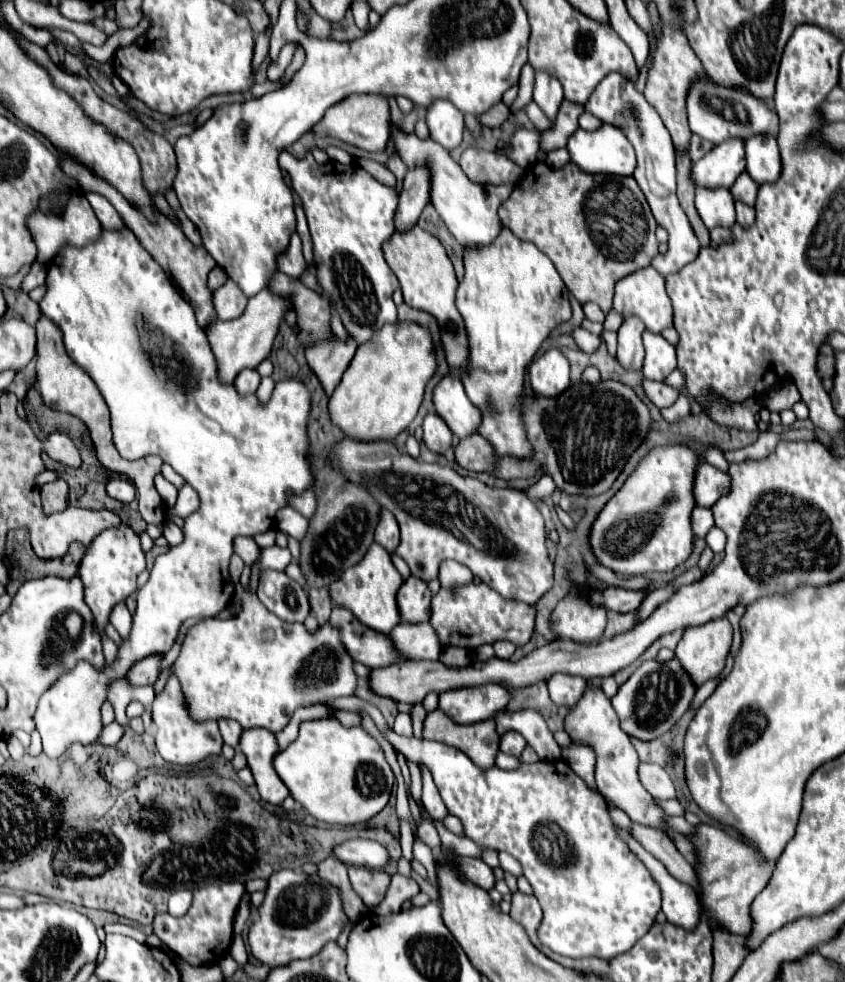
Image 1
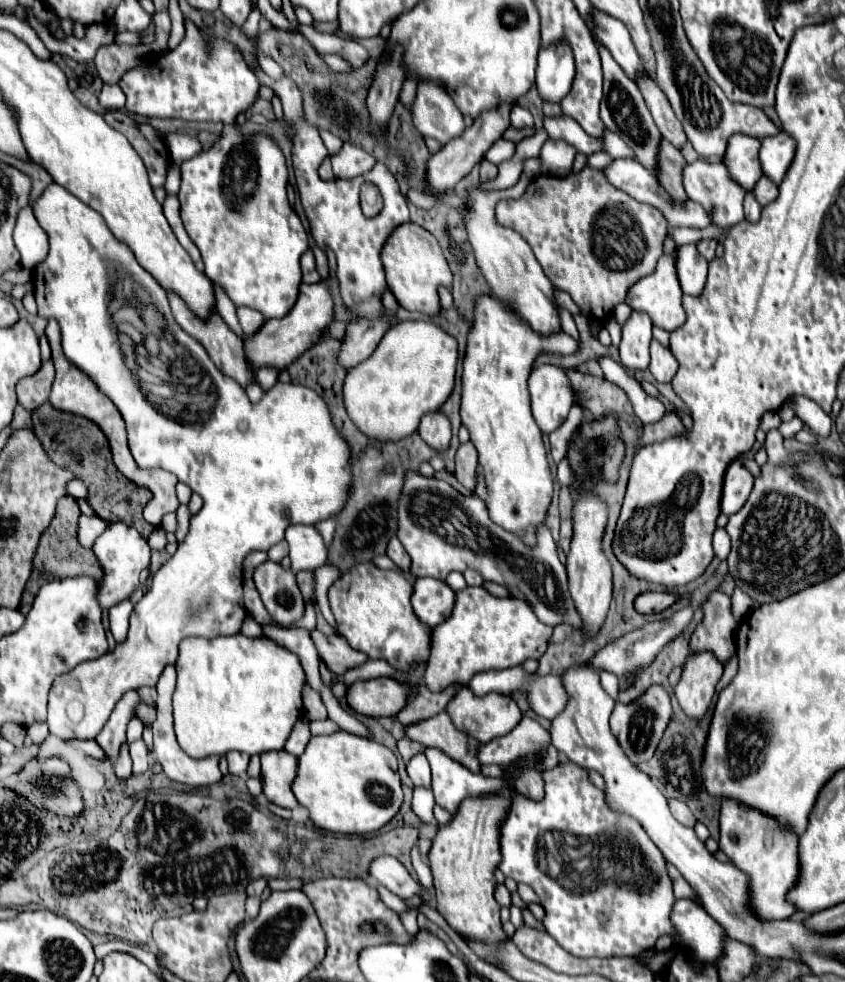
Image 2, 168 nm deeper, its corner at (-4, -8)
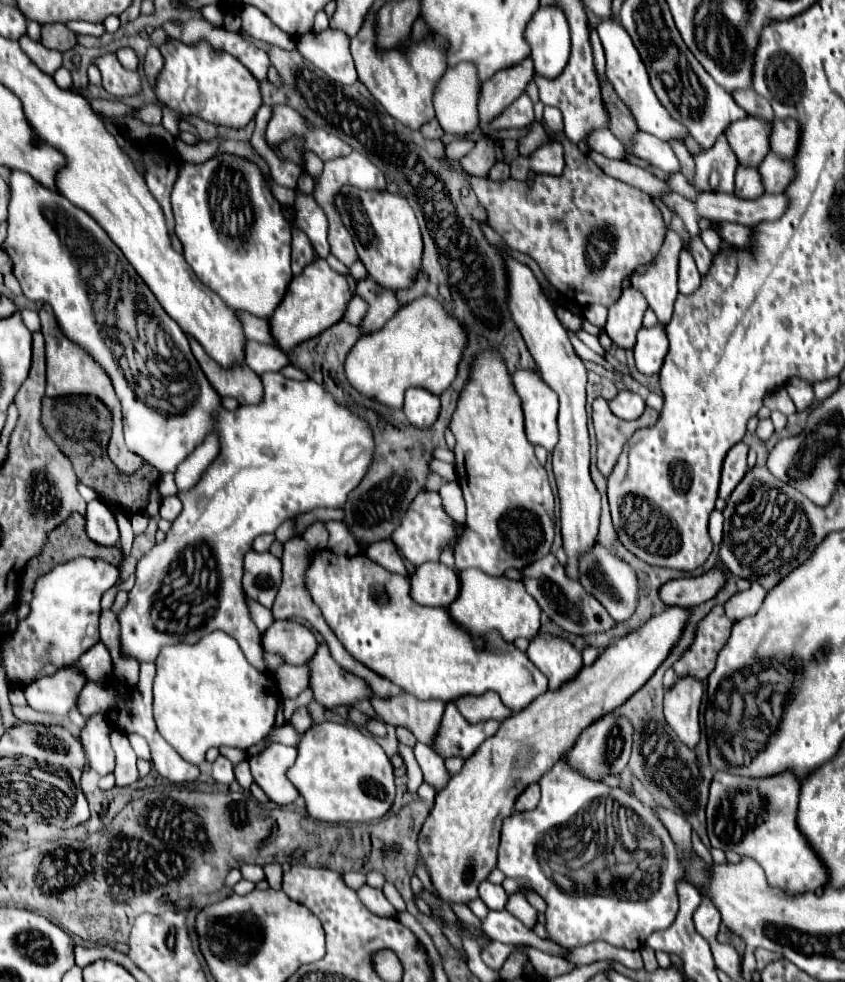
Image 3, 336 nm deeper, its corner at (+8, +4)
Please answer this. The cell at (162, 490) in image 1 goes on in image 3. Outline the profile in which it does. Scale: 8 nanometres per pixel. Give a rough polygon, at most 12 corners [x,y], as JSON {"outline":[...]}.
{"outline":[[177,495],[161,501],[161,517],[175,521],[181,511]]}

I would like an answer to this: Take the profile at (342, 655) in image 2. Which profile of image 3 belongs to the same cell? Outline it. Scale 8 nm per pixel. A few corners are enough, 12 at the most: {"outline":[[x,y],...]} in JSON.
{"outline":[[275,621],[261,635],[267,653],[287,665],[307,663],[313,633],[293,621]]}

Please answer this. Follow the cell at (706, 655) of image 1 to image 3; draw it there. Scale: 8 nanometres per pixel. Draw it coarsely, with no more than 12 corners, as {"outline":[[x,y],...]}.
{"outline":[[685,677],[665,691],[665,721],[689,749],[701,739],[703,685]]}

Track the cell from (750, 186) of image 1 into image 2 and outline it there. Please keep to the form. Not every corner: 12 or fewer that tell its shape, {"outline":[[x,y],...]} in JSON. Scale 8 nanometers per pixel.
{"outline":[[761,177],[751,193],[759,205],[777,197],[779,189],[767,177]]}

